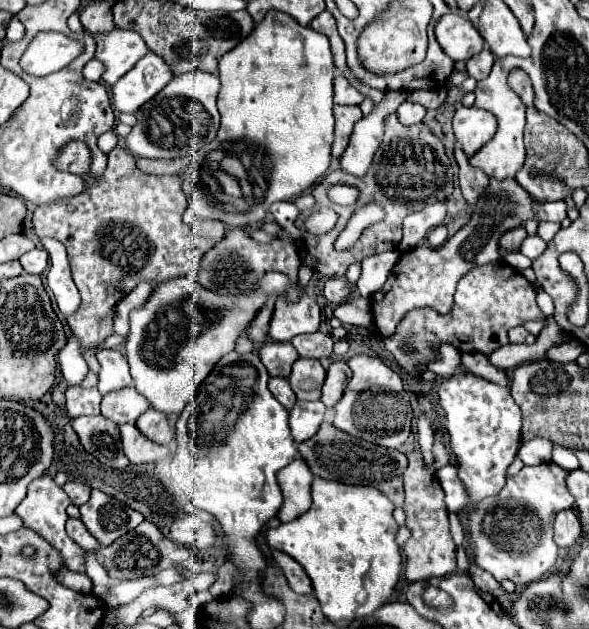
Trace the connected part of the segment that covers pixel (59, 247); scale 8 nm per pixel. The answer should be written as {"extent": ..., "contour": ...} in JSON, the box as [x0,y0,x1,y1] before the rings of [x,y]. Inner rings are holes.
{"extent":[42,237,80,317],"contour":[[[52,237],[42,239],[42,245],[50,255],[50,271],[46,275],[48,285],[56,297],[60,313],[64,317],[68,317],[80,307],[80,295],[78,295],[78,289],[76,289],[72,275],[70,275],[66,249],[58,239],[52,239]]]}

